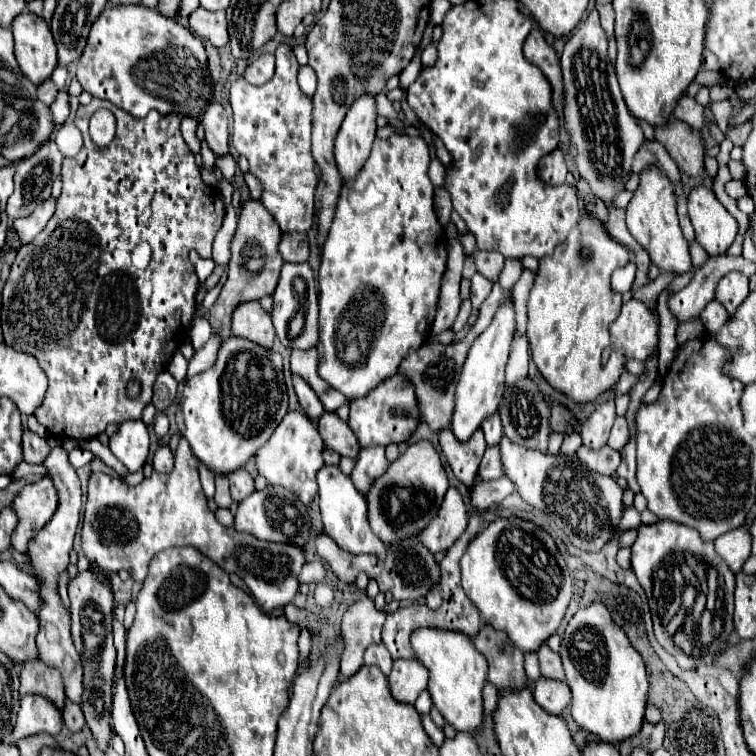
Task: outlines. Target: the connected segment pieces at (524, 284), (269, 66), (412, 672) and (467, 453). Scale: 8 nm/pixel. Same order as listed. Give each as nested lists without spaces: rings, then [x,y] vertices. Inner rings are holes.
[[[523,270],[519,280],[515,283],[510,293],[514,300],[514,308],[516,312],[517,328],[522,335],[526,334],[526,325],[528,322],[527,316],[527,301],[530,294],[530,289],[534,283],[536,274],[528,270]]]
[[[262,53],[258,59],[254,59],[246,71],[244,71],[244,79],[250,81],[252,85],[262,85],[266,83],[270,77],[274,75],[274,55],[270,53]]]
[[[396,659],[388,679],[390,679],[392,697],[396,701],[414,703],[420,691],[424,691],[428,685],[428,669],[418,659],[410,659],[410,661]]]
[[[450,427],[440,431],[440,445],[442,451],[454,471],[454,475],[464,483],[464,485],[474,485],[476,481],[476,473],[478,473],[478,461],[482,459],[482,453],[486,449],[486,441],[484,441],[484,433],[482,429],[478,429],[470,441],[462,443],[456,441]]]

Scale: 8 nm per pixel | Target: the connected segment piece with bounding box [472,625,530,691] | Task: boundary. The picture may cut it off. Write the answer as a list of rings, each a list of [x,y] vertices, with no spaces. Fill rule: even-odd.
[[[484,625],[472,639],[474,647],[488,661],[488,681],[498,689],[526,689],[530,679],[524,671],[524,653],[508,643],[508,637],[490,625]]]

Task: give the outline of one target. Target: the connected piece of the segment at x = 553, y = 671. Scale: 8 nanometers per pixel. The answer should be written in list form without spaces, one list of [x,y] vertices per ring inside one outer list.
[[[544,643],[544,645],[538,649],[538,657],[540,657],[542,677],[556,679],[556,681],[566,681],[564,669],[562,669],[562,661],[560,661],[560,653],[552,651],[552,649]]]

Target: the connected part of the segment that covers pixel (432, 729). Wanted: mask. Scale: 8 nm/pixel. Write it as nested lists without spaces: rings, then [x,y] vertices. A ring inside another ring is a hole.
[[[422,715],[422,723],[424,723],[424,729],[426,729],[426,733],[430,735],[430,739],[436,743],[436,747],[440,747],[440,745],[442,745],[442,741],[446,739],[446,737],[444,737],[444,733],[442,733],[442,729],[438,729],[438,727],[430,721],[430,717],[428,717],[428,715]]]

